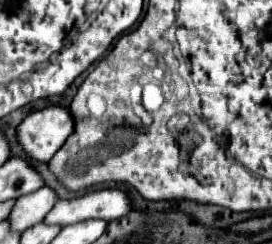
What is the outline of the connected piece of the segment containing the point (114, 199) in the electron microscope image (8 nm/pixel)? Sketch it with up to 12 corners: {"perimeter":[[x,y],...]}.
{"perimeter":[[118,189],[90,191],[58,201],[46,225],[106,223],[128,213],[130,201]]}

